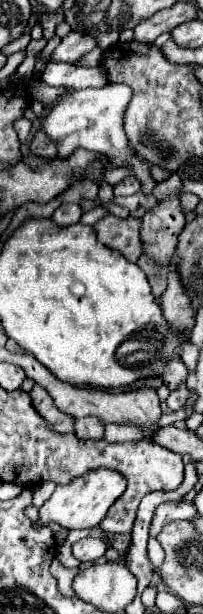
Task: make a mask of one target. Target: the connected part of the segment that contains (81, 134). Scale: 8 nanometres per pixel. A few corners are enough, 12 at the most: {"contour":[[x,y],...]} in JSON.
{"contour":[[132,87],[68,91],[42,119],[58,157],[100,151],[154,181],[124,135]]}

